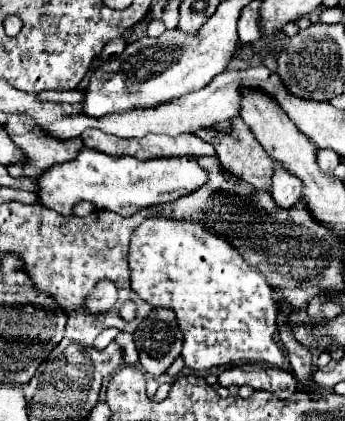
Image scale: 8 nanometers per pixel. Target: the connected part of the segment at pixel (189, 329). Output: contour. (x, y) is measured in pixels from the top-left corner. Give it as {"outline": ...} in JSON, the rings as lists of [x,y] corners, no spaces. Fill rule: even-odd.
{"outline":[[[152,215],[142,221],[134,237],[130,239],[130,253],[128,253],[128,267],[130,267],[130,287],[140,295],[140,299],[152,303],[154,307],[168,307],[176,311],[180,331],[184,333],[184,349],[182,359],[188,369],[194,371],[208,371],[212,367],[230,365],[234,361],[260,361],[270,365],[282,365],[286,355],[274,343],[276,315],[278,305],[272,295],[272,287],[266,283],[264,275],[252,267],[238,249],[220,237],[214,229],[200,227],[190,221],[170,219],[166,215]]]}

